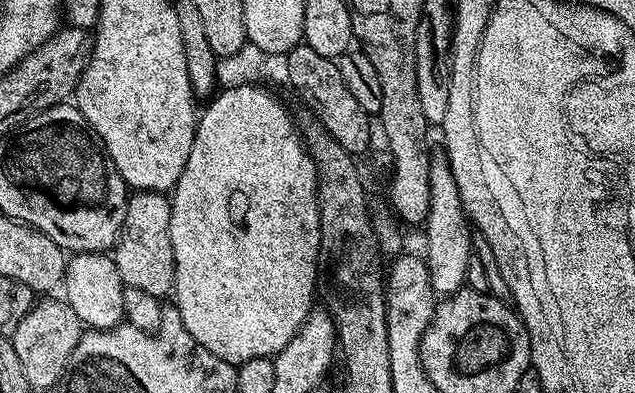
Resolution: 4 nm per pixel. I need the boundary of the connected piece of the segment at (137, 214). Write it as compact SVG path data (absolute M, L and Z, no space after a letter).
M138 191L130 194L121 238L111 254L125 287L143 289L143 293L158 297L172 292L175 257L171 249L171 202L162 192Z

